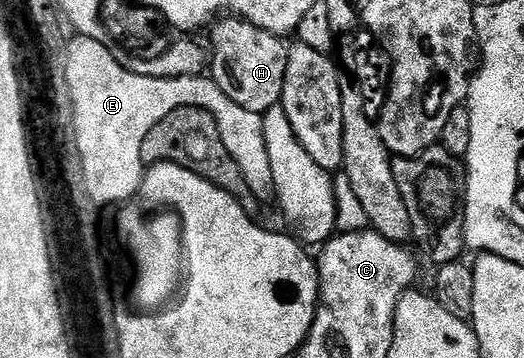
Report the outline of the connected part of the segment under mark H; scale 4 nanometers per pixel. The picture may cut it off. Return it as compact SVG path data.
M241 17L219 18L209 28L208 34L210 34L208 47L212 52L212 67L214 63L213 81L216 85L220 85L220 89L228 97L232 97L232 101L236 101L236 105L241 105L244 109L252 109L252 113L263 116L268 109L281 104L284 73L288 69L288 47L287 44L282 44L285 42L279 36L268 33Z

